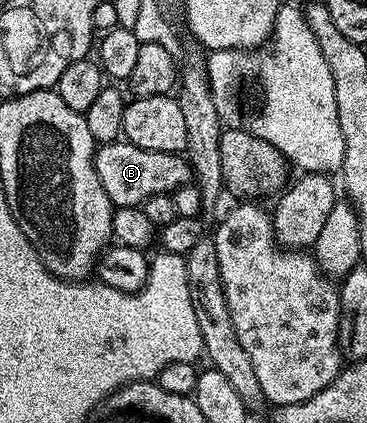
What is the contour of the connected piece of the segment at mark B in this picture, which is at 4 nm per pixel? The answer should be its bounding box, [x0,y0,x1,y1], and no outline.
[95,138,194,209]

